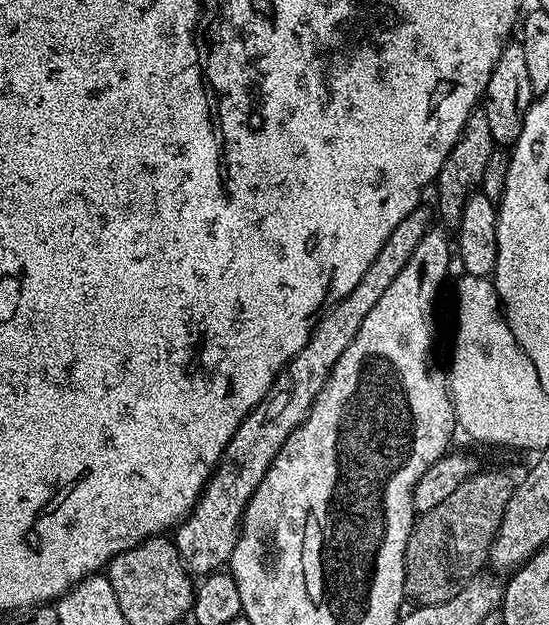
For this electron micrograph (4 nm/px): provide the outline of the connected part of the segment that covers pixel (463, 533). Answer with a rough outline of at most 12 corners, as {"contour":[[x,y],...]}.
{"contour":[[484,470],[414,521],[405,597],[459,596],[488,563],[515,478]]}

